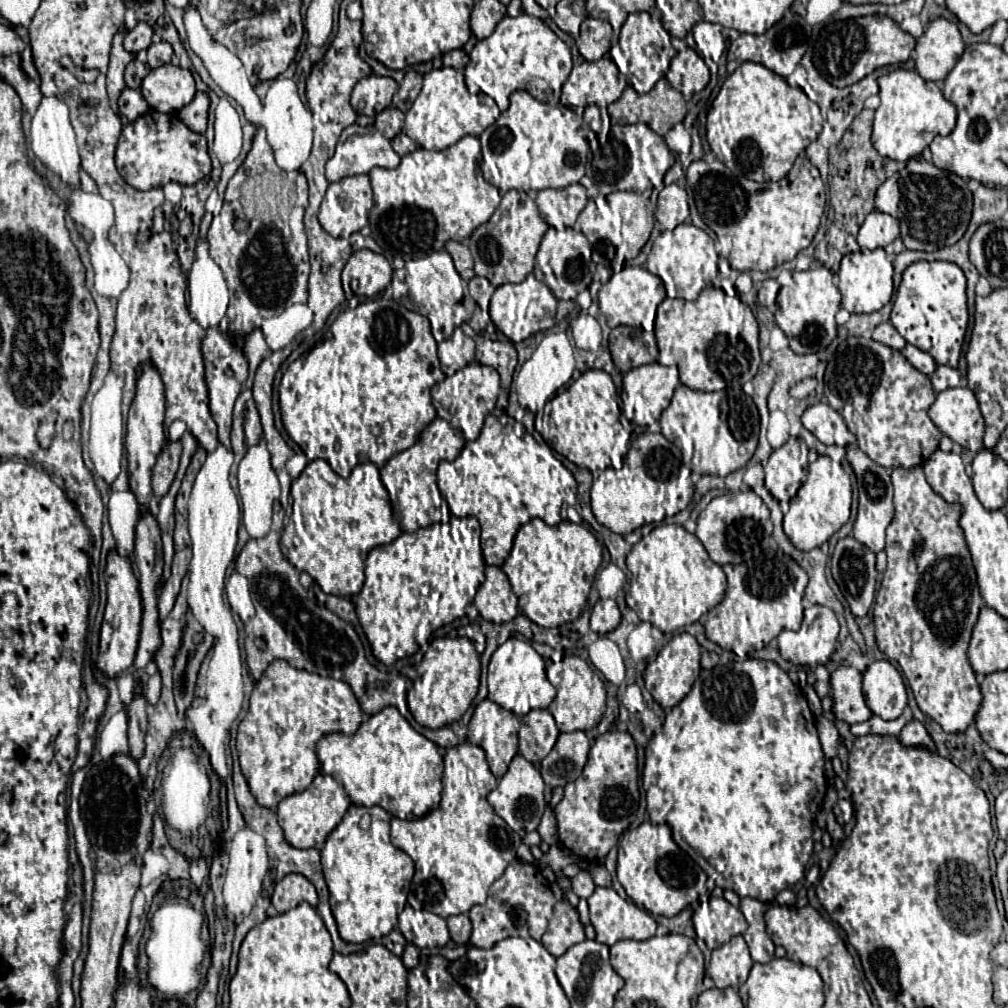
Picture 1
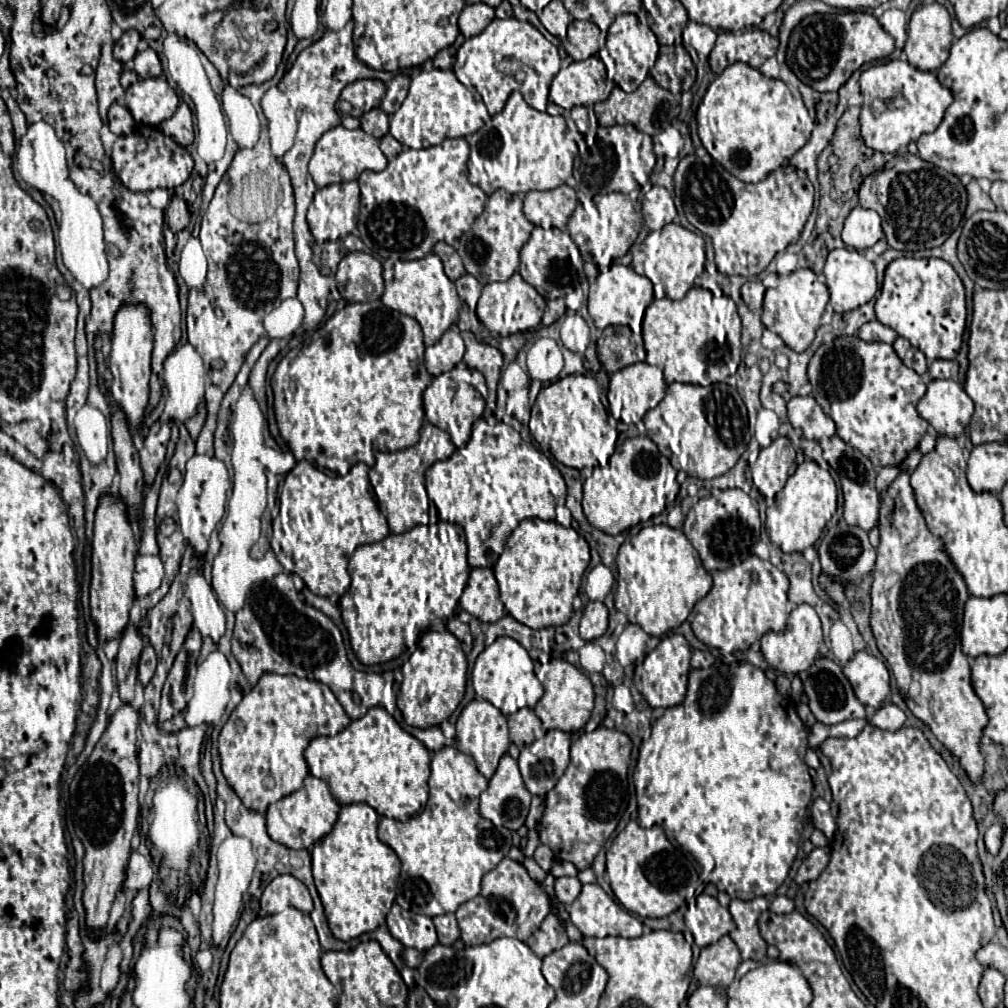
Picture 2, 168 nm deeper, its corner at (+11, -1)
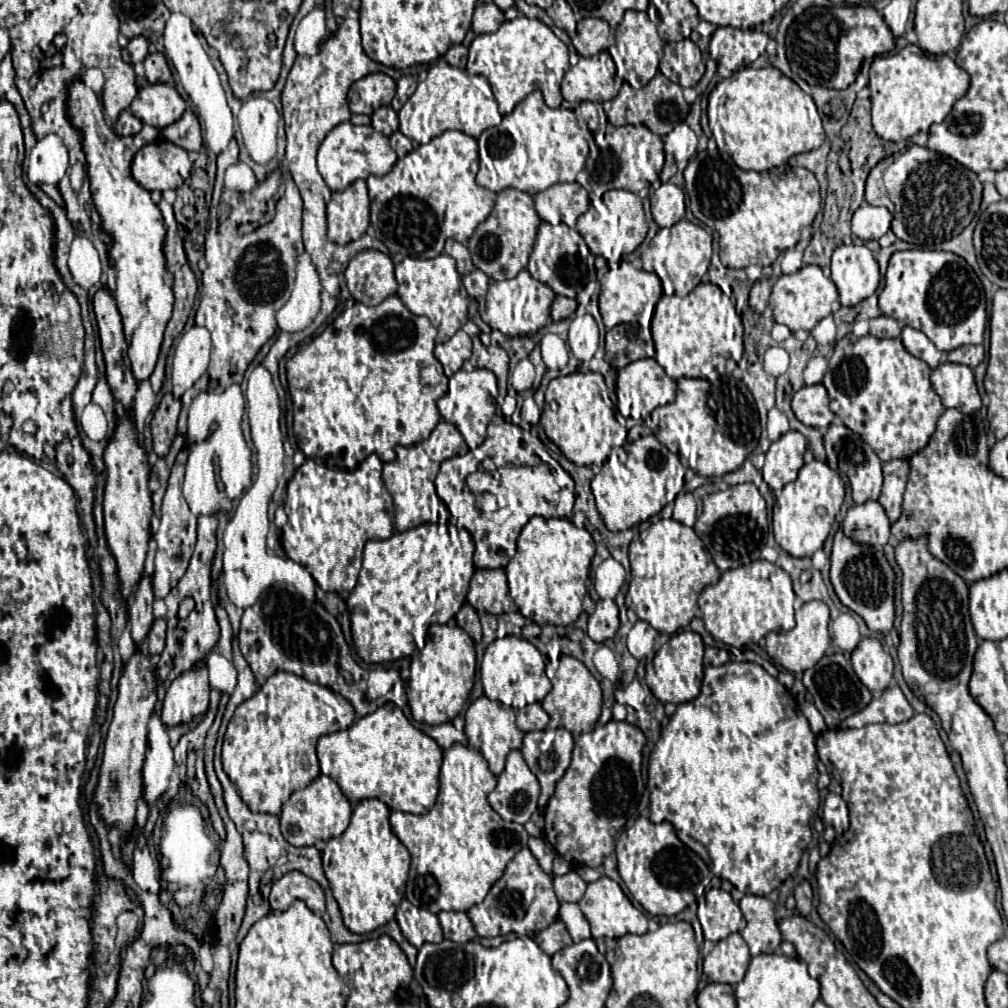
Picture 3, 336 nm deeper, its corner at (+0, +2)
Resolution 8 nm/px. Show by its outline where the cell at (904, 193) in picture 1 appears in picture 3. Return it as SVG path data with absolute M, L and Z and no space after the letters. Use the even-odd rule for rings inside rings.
M910 144L884 172L884 186L894 204L892 232L912 246L938 250L944 240L960 234L976 216L982 200L978 176L950 156Z

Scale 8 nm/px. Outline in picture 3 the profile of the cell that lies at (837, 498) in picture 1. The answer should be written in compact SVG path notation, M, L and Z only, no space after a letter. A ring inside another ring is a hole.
M820 460L806 462L800 468L798 478L782 488L782 494L776 498L776 504L772 508L772 532L780 548L794 558L812 556L828 538L842 502L844 482L840 480L838 472Z

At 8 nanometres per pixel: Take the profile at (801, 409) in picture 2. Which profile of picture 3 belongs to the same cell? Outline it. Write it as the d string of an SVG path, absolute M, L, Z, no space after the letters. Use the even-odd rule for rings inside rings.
M824 384L802 386L792 398L792 410L802 424L812 428L826 428L834 420L828 402L830 400Z

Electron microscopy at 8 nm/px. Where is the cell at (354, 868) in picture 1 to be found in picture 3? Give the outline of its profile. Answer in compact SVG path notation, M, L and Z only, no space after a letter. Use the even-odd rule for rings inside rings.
M362 800L352 812L346 832L332 838L322 850L324 874L340 906L344 926L356 934L372 932L392 920L400 900L404 898L410 854L394 836L388 816L390 808L384 802Z

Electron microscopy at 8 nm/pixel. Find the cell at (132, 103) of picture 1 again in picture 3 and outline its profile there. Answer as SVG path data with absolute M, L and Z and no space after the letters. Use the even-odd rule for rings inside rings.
M128 110L122 112L120 118L118 118L118 122L114 124L114 132L118 136L134 136L140 130L142 130L142 122L136 116L132 116Z

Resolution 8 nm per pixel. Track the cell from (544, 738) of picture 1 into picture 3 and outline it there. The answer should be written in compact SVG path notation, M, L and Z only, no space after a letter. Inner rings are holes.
M536 702L534 704L528 704L526 708L522 708L516 716L516 726L522 730L522 732L532 732L532 730L544 730L548 726L548 714L544 712L542 704Z

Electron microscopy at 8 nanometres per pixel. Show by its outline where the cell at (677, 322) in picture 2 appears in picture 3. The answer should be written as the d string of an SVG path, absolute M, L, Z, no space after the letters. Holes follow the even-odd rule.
M712 282L698 284L688 296L662 296L652 316L652 338L656 362L672 380L706 378L732 374L742 358L742 320L732 304L724 302L722 290Z

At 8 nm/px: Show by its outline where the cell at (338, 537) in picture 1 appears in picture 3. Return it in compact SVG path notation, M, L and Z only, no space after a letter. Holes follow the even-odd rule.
M370 454L356 470L330 470L324 464L306 460L288 482L284 510L288 514L288 522L282 528L286 556L302 564L324 592L350 592L358 580L364 544L368 540L386 540L394 534L394 504L382 482L382 460L376 454Z

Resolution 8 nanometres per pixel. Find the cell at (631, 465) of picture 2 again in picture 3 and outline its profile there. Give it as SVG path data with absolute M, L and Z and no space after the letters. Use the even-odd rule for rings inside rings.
M646 436L636 442L624 444L622 448L616 448L591 481L596 508L606 528L612 532L628 530L658 514L664 504L673 502L676 494L682 490L684 472L686 468L680 464L678 456L662 446L654 436Z

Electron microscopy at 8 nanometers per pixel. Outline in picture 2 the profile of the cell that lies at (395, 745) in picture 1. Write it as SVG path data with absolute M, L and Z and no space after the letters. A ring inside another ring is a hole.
M383 707L369 709L339 735L311 740L304 756L310 773L329 785L333 797L341 805L367 803L383 817L407 821L427 803L431 755L427 747L401 729Z

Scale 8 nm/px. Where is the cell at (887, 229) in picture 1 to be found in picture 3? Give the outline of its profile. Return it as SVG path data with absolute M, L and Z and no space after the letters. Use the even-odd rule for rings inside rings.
M862 202L852 216L852 232L864 242L878 240L890 230L890 220L892 214L888 212L888 208L870 206L868 202Z

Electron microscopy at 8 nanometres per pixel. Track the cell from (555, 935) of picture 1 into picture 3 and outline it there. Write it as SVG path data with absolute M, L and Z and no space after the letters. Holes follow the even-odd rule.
M558 920L558 922L550 924L546 930L542 930L542 932L536 936L536 944L538 944L548 956L552 956L552 954L556 954L558 950L570 946L570 944L572 944L572 938L570 938L566 926Z

